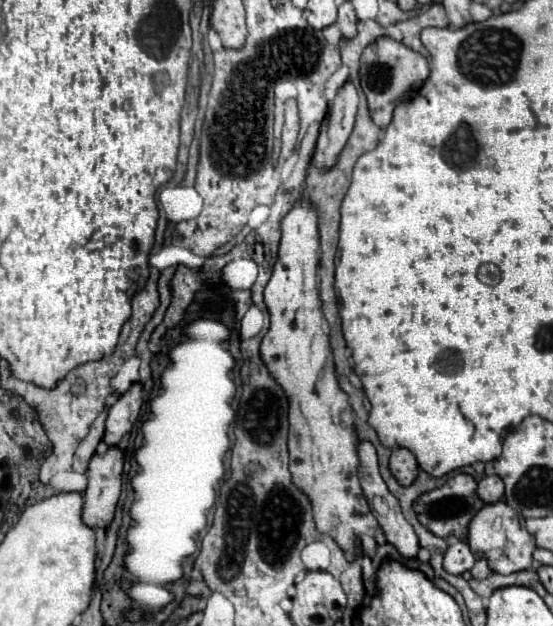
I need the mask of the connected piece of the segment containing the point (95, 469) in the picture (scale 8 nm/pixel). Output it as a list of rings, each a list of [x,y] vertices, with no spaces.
[[[109,447],[105,455],[93,455],[89,463],[89,485],[83,495],[83,523],[91,529],[107,529],[121,495],[123,453]]]

